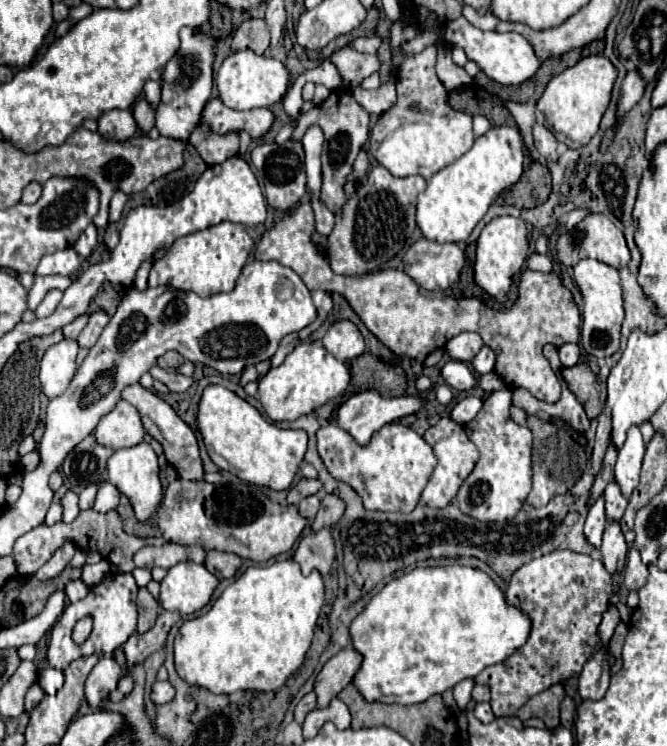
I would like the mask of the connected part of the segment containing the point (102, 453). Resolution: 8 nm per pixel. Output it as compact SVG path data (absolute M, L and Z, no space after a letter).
M93 435L85 437L65 459L61 465L61 473L65 475L65 481L73 489L83 489L95 481L105 471L107 459L113 455L113 449L101 447Z

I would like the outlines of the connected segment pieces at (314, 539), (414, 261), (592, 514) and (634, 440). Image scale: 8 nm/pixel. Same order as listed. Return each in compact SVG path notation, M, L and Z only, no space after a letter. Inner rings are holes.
M319 529L315 533L305 535L295 553L293 559L301 565L303 575L309 575L313 569L317 569L321 575L329 573L333 561L335 561L335 543L331 529Z
M419 239L403 257L405 273L427 291L445 291L465 265L465 253L455 243L435 243Z
M603 497L597 499L597 503L589 509L589 515L587 515L587 521L585 521L585 527L583 527L583 533L585 533L585 539L589 545L593 547L599 547L601 545L601 535L603 535L603 529L605 529L605 503L603 503Z
M631 427L627 431L627 439L623 447L619 449L617 465L615 465L615 481L621 493L625 493L625 497L629 497L631 491L637 487L643 457L645 457L645 443L641 431L639 427Z

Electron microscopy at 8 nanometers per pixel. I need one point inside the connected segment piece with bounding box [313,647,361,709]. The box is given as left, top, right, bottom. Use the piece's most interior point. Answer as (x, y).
(338, 672)

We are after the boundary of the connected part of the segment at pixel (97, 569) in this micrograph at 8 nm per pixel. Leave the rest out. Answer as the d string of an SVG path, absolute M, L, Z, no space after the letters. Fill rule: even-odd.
M105 559L99 561L99 563L95 563L95 565L85 563L83 569L81 569L81 581L83 581L87 587L93 587L93 585L101 583L103 577L105 577L109 571L111 571L111 565L109 565Z

